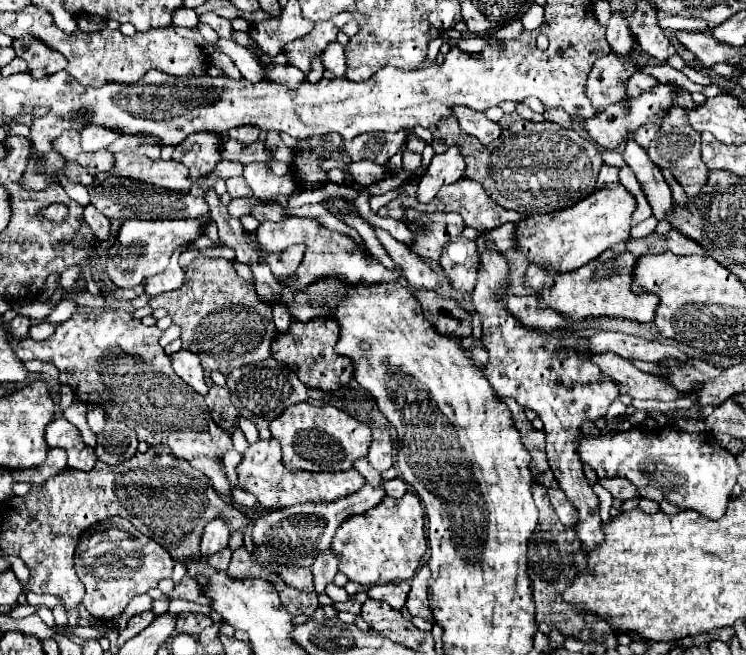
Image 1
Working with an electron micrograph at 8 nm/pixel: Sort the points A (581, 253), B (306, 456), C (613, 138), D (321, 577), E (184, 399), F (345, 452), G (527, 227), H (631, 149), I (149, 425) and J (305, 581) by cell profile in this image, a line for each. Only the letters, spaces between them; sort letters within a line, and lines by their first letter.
A G
B F
C
D
E I
H
J

